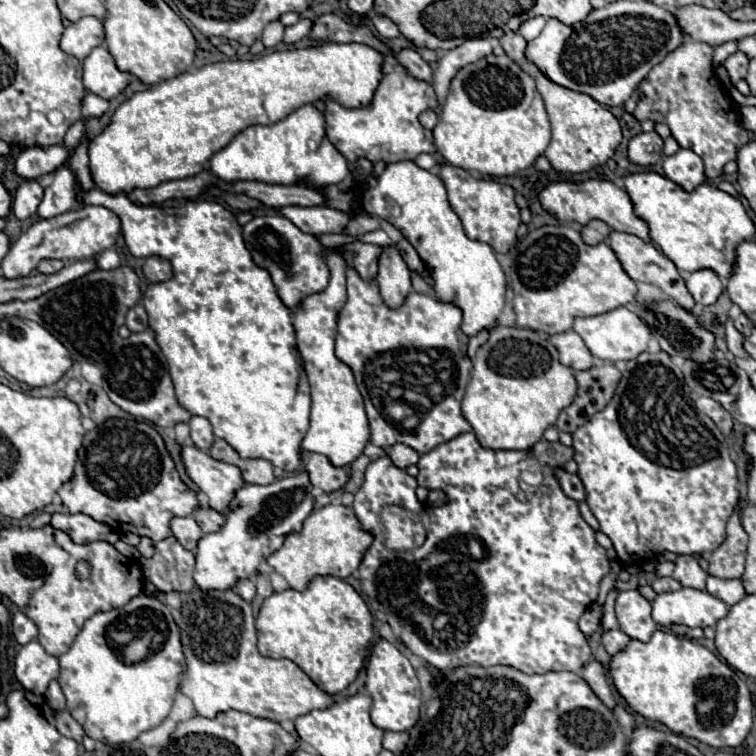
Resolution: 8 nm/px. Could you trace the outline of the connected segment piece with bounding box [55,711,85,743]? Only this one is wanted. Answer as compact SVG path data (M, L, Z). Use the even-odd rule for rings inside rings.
M57 711L55 717L57 717L57 731L63 733L65 737L75 739L77 743L81 743L85 731L83 731L83 727L71 717L71 713L69 713L69 711Z

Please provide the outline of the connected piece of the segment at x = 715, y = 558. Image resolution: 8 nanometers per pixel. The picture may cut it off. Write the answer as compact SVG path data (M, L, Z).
M735 511L727 523L727 539L709 555L709 575L719 579L741 579L745 571L745 553L747 533L741 527L739 513Z

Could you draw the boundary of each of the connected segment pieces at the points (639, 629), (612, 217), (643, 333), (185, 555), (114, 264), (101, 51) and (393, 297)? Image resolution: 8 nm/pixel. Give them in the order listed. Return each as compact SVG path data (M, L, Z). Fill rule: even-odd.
M637 589L621 591L615 601L615 611L621 631L625 631L631 639L649 641L653 631L659 629L651 617L651 603Z
M587 179L587 181L581 181L581 183L555 181L555 183L549 183L539 193L539 201L541 201L541 207L547 213L555 215L561 223L575 221L579 225L587 225L591 219L601 219L613 231L633 233L633 235L637 235L645 241L651 241L649 233L647 233L647 225L645 225L645 221L639 221L639 217L635 217L633 205L631 205L631 199L627 197L627 193L607 179Z
M617 307L613 311L601 313L601 315L593 315L593 317L577 317L573 323L573 331L577 331L585 345L591 349L591 353L597 359L607 359L607 361L629 361L631 357L637 357L639 353L643 353L649 345L651 333L649 329L643 325L643 321L627 307Z
M173 535L155 543L155 555L141 559L141 569L161 593L187 593L193 589L195 555L187 551Z
M111 249L99 253L95 257L95 261L97 261L97 267L105 269L105 271L111 271L111 269L119 267L119 255L117 255L117 251L111 251Z
M95 47L91 55L83 59L83 83L87 91L103 99L113 99L127 87L127 81L129 75L117 69L115 59L105 47Z
M385 245L381 251L377 283L381 289L381 297L389 307L399 307L413 289L409 267L395 245Z

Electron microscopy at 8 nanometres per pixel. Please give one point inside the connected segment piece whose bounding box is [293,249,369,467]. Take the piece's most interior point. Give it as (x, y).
(339, 430)

